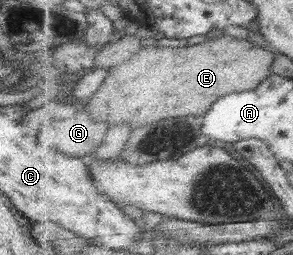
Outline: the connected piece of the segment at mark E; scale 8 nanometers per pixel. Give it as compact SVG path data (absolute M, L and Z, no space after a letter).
M225 35L219 39L209 39L205 43L186 45L185 47L147 46L134 49L131 59L110 68L109 75L94 93L94 98L84 107L92 113L94 119L106 121L112 125L134 124L136 128L154 124L178 116L204 116L218 100L233 92L256 90L272 76L272 66L276 62L276 53L272 47L262 48L252 40Z

